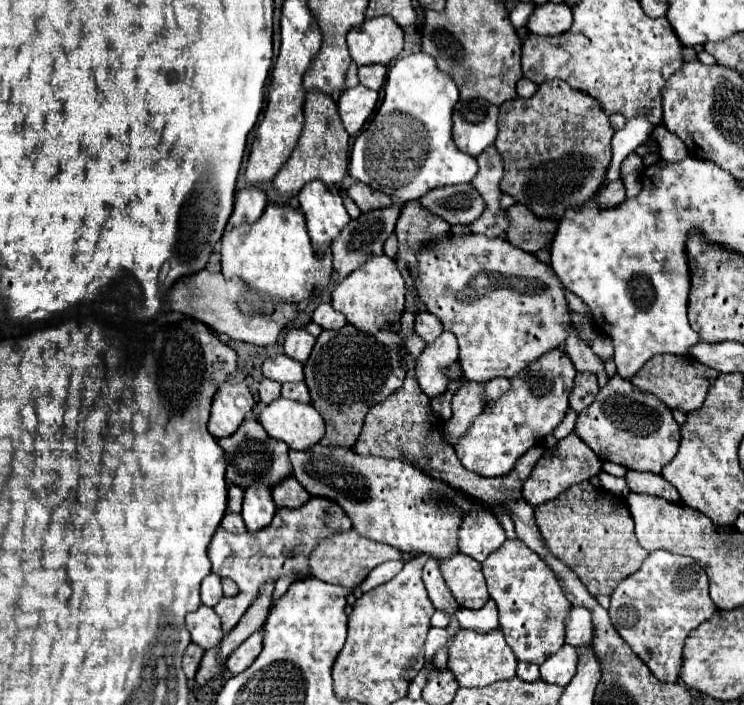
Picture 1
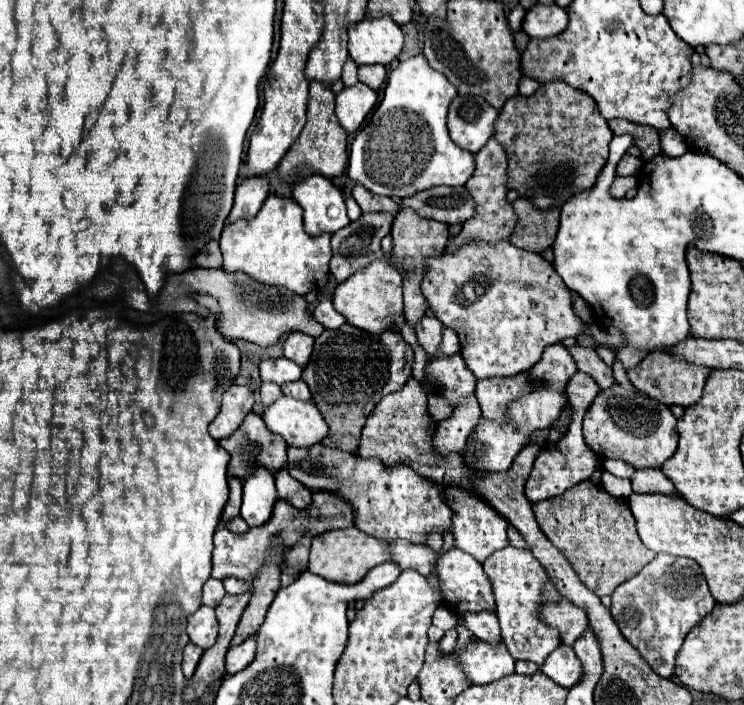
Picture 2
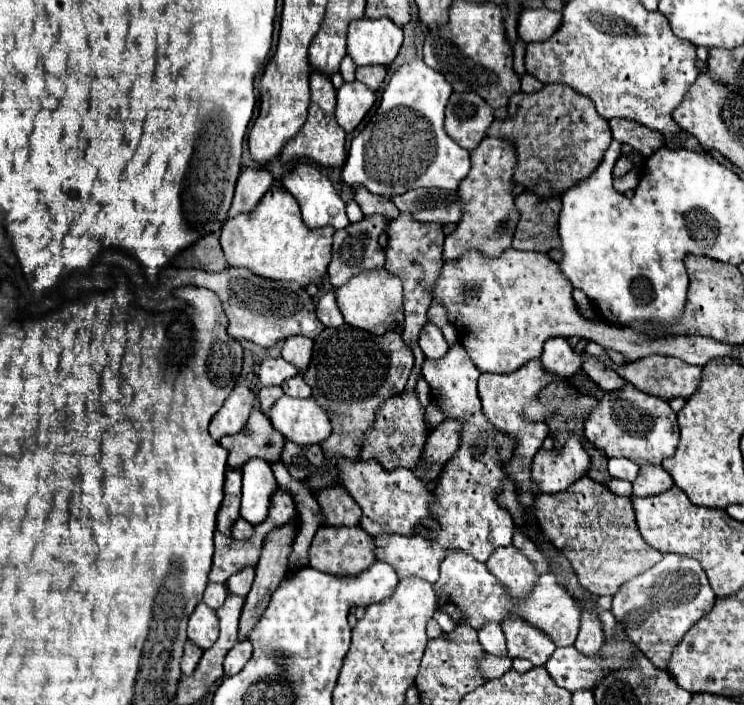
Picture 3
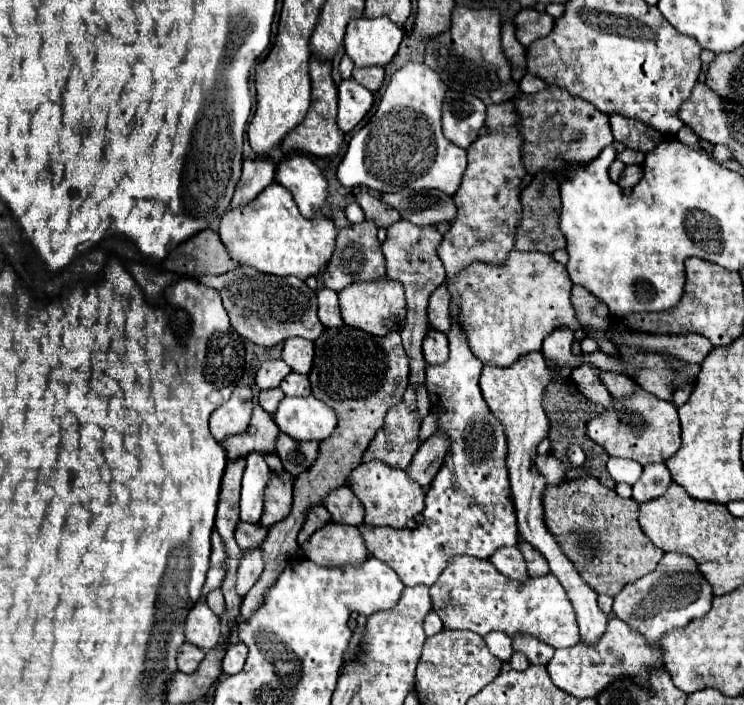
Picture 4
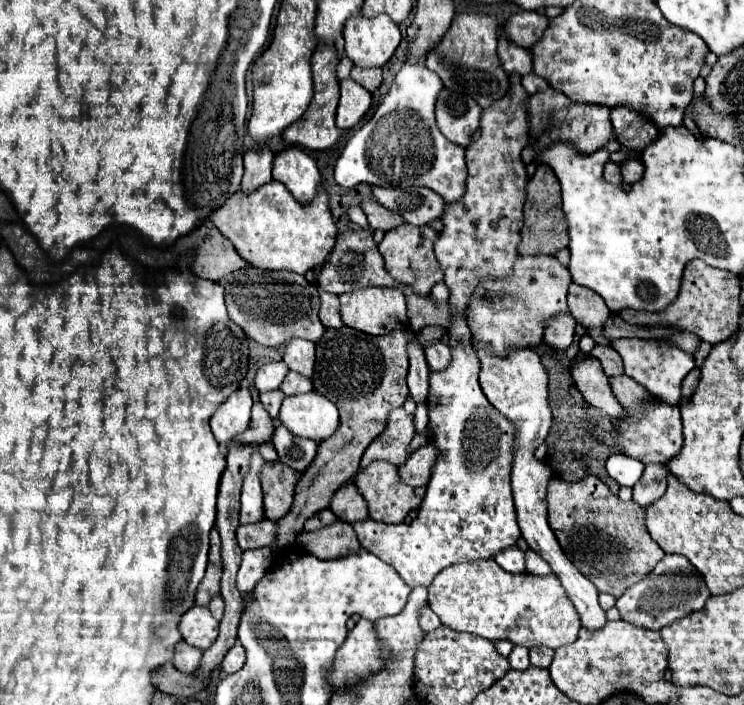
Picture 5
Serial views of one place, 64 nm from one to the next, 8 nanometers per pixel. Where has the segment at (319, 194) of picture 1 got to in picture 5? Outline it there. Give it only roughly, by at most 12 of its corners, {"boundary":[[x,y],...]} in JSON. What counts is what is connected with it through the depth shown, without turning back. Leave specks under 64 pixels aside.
{"boundary":[[282,150],[272,178],[300,204],[322,186],[316,162],[302,150]]}

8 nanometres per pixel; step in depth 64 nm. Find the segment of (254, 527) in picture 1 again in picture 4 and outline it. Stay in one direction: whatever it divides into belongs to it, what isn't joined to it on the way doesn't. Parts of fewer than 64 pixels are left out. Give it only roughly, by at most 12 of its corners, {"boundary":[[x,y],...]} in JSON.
{"boundary":[[250,454],[242,478],[240,520],[262,518],[268,466]]}

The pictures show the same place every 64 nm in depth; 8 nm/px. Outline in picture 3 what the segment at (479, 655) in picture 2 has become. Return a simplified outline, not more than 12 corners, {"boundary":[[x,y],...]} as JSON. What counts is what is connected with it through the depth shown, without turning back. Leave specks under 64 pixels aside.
{"boundary":[[484,652],[476,668],[484,680],[512,670],[512,658]]}

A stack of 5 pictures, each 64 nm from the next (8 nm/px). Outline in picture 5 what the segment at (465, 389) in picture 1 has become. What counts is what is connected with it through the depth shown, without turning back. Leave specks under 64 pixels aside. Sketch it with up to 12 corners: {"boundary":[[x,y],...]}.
{"boundary":[[432,442],[418,448],[400,466],[410,486],[426,486],[436,464]]}

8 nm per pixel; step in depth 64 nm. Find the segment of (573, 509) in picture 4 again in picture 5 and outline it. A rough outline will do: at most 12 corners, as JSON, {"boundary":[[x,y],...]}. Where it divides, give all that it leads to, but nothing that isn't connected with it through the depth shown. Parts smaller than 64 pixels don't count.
{"boundary":[[596,476],[550,480],[564,554],[616,598],[664,550]]}

